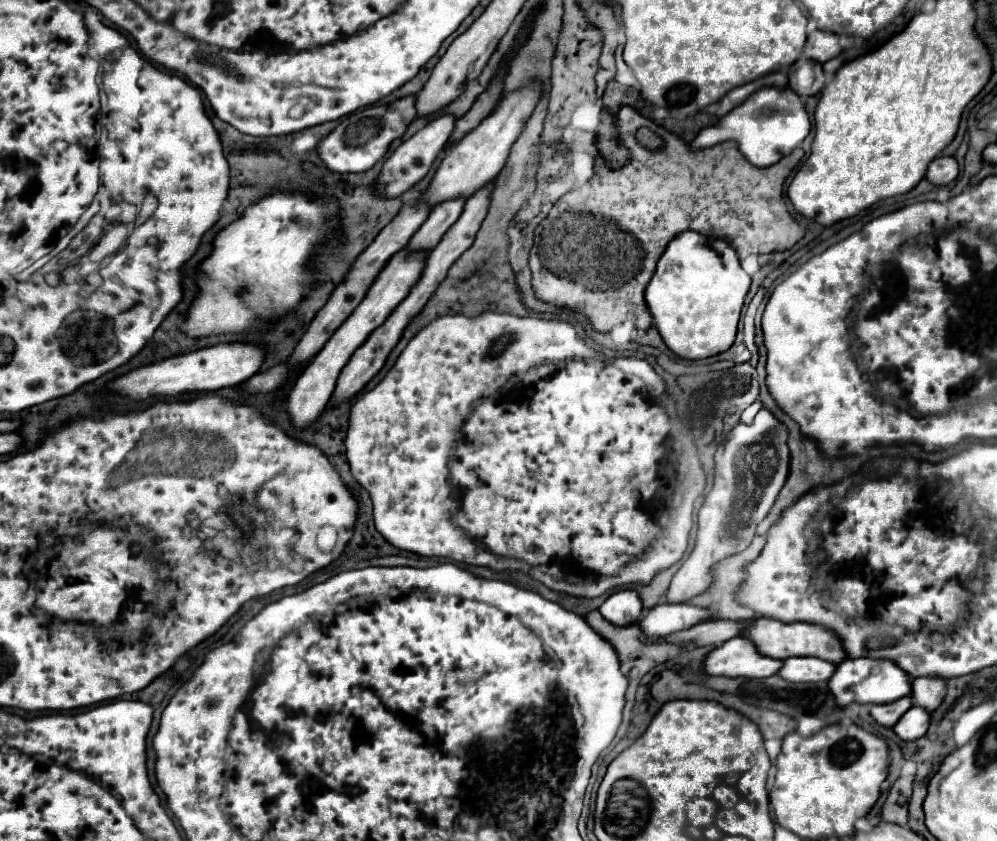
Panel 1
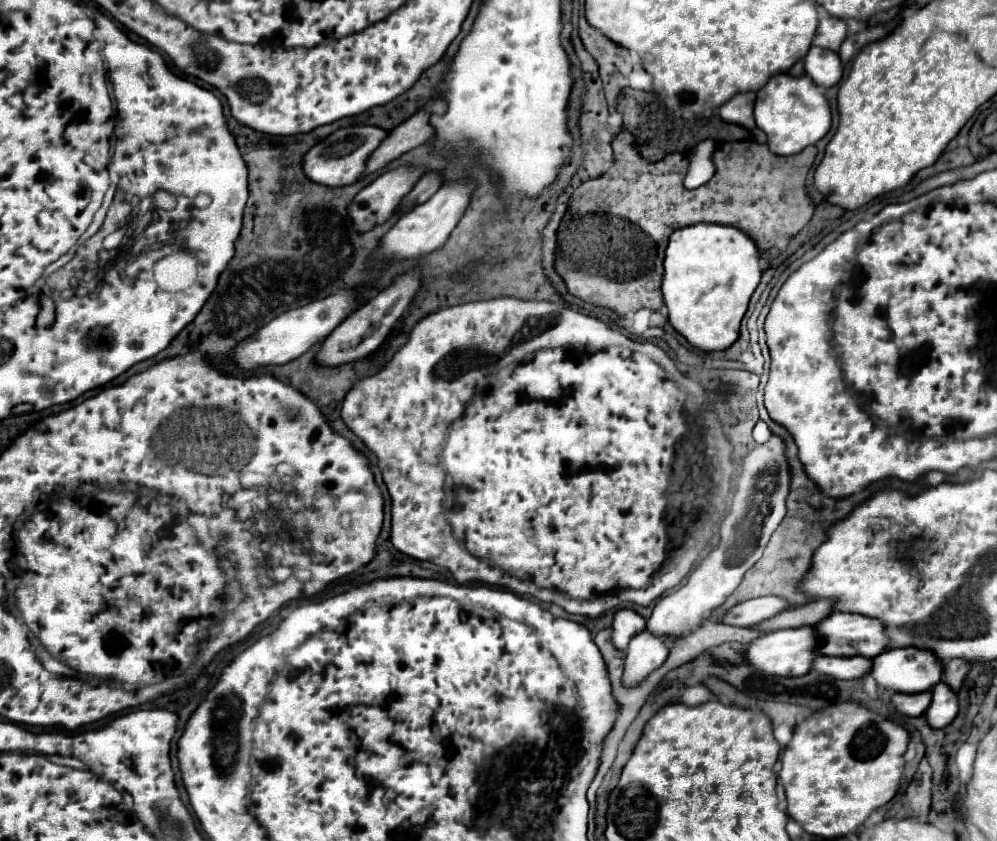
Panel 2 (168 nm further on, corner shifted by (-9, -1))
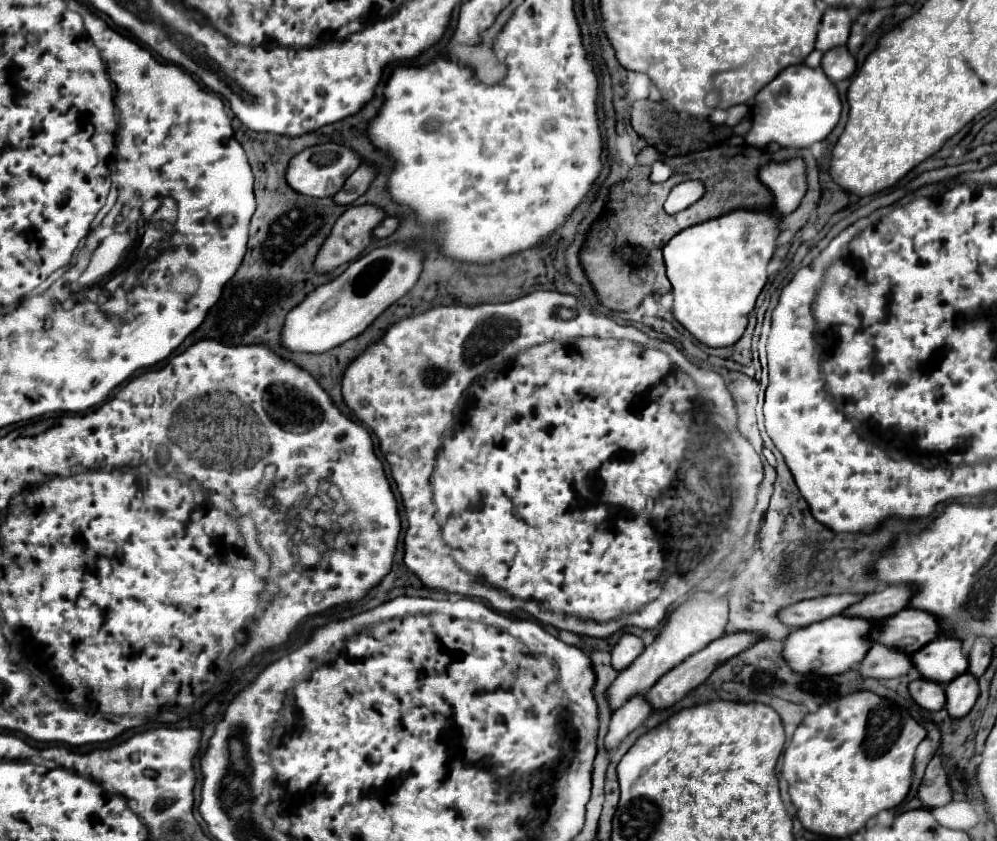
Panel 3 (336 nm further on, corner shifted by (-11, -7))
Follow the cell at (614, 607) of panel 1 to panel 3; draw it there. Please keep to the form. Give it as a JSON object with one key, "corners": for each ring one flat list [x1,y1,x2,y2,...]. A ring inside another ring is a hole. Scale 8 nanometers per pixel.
{"corners":[[623,635,611,653,613,669,623,671,625,667,629,667,629,663,633,663,633,659,637,659,637,655,641,655,641,651,643,651,643,641,639,637]]}

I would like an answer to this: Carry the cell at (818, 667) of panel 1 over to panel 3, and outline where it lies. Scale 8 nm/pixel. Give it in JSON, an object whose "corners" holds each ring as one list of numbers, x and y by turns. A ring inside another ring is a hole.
{"corners":[[875,643,869,655,859,665,863,677,875,677,875,679,891,679,911,673,913,663,911,655,903,653,895,647,885,647]]}

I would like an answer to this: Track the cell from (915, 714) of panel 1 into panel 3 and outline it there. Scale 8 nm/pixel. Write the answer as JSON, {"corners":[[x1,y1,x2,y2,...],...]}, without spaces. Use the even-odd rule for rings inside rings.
{"corners":[[963,673,957,679,953,679,949,685,945,685,945,693,947,693,945,709,949,711,951,717,959,719,971,711,981,691,977,677,971,673]]}

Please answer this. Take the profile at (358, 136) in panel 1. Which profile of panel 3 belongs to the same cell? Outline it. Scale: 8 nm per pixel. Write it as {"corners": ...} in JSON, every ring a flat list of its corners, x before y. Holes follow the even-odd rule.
{"corners":[[323,143,323,145,315,145,309,149,303,149,301,153,297,153,285,171,285,181,289,183,289,187,301,195,309,195,309,197,333,197,343,183,347,181,347,177,359,167,359,155,345,147,345,145,337,145,337,143]]}

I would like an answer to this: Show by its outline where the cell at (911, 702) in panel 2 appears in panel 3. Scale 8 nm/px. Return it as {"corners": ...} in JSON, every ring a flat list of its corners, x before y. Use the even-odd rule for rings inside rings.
{"corners":[[919,677,909,683,909,693,915,703,919,703,927,711,939,711,945,707,945,689,941,687,941,683]]}

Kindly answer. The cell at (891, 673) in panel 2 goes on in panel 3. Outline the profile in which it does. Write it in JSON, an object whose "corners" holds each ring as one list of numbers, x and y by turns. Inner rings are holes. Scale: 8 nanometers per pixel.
{"corners":[[939,637,927,643,921,651,913,653,913,665,925,679,937,683,949,683,969,667,967,653,963,651,961,639]]}

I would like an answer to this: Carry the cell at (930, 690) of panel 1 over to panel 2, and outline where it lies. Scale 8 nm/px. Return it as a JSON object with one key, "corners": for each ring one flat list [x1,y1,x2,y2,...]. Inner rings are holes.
{"corners":[[959,659,947,661,947,663,943,663,943,677,941,679,943,679,943,683,951,685,951,689,957,693,965,675,967,675,967,671,969,671,969,663,959,661]]}

